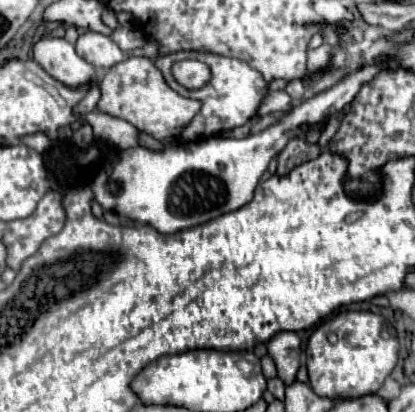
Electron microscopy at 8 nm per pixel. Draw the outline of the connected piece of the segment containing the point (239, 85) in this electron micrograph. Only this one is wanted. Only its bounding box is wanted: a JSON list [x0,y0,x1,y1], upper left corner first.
[154,51,268,141]

